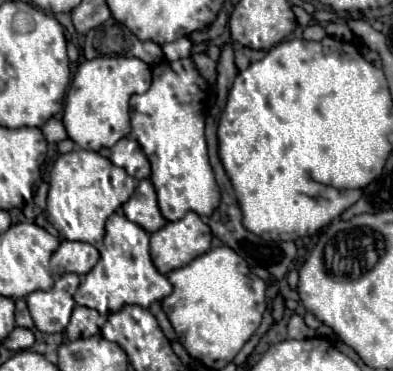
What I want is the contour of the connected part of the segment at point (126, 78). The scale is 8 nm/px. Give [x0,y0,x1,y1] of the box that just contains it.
[63,56,151,150]

